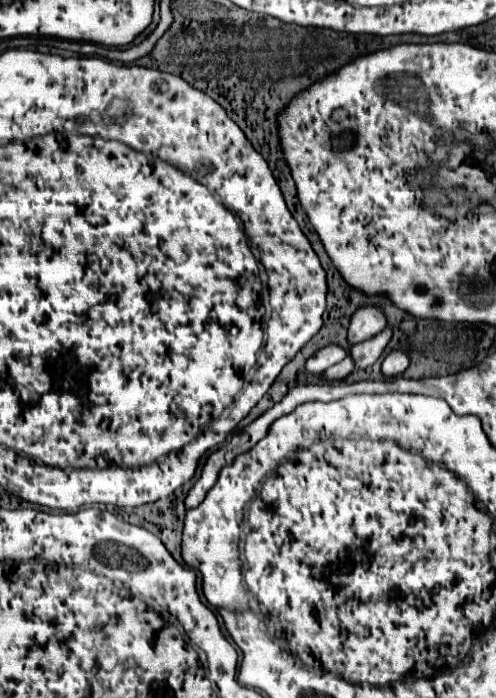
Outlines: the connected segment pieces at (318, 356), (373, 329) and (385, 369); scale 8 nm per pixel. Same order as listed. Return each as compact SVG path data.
M328 345L328 347L322 347L318 353L314 353L308 361L306 361L306 371L308 373L314 373L314 375L320 375L324 373L328 367L340 363L348 353L340 347L340 345Z
M360 307L350 321L348 327L348 345L356 345L366 341L368 337L378 335L384 329L384 317L380 317L378 307Z
M392 351L386 355L386 359L382 361L382 375L386 379L392 379L392 377L398 377L406 371L406 367L410 365L410 359L404 351Z

